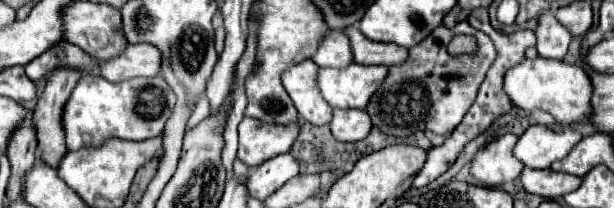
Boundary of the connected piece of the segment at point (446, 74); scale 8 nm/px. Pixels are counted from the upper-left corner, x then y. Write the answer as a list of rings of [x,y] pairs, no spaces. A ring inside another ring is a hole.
[[[458,23],[452,29],[444,25],[436,27],[432,35],[422,39],[408,51],[408,59],[400,65],[388,67],[388,77],[372,95],[366,111],[372,119],[372,127],[392,137],[410,137],[418,131],[432,131],[436,135],[448,135],[466,115],[476,99],[478,87],[486,77],[488,67],[496,57],[490,37],[468,23]],[[452,35],[470,35],[476,39],[476,51],[464,55],[450,55],[446,45]]]

